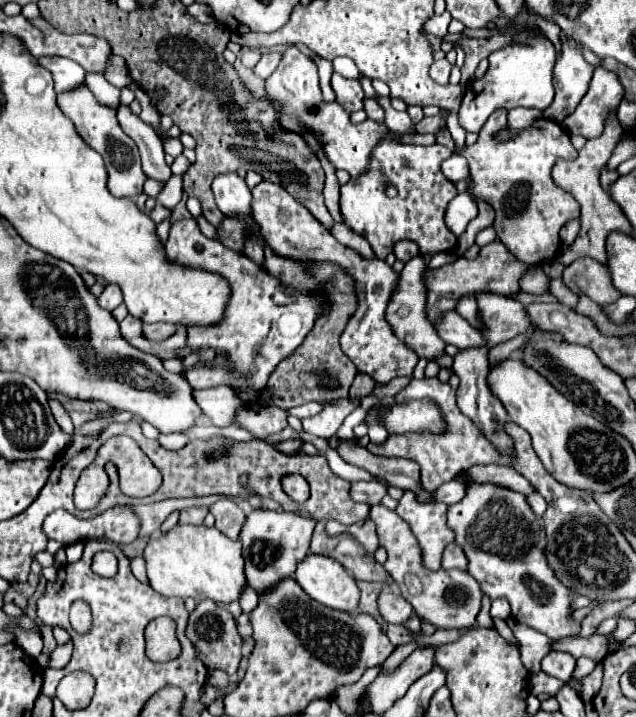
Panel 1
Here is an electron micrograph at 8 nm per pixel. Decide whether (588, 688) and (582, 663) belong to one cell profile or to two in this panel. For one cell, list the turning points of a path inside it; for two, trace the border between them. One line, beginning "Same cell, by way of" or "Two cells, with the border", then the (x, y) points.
Two cells, with the border (579, 689), (579, 679), (585, 678), (588, 674), (591, 674), (594, 671), (594, 668), (596, 668), (597, 663)

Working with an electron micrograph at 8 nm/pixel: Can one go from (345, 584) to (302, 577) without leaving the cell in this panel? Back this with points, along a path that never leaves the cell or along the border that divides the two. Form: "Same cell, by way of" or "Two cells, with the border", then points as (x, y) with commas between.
Same cell, by way of (322, 575)

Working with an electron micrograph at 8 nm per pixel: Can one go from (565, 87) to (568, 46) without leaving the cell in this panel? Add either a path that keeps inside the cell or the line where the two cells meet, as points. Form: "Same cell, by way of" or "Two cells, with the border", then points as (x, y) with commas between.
Same cell, by way of (568, 67)

